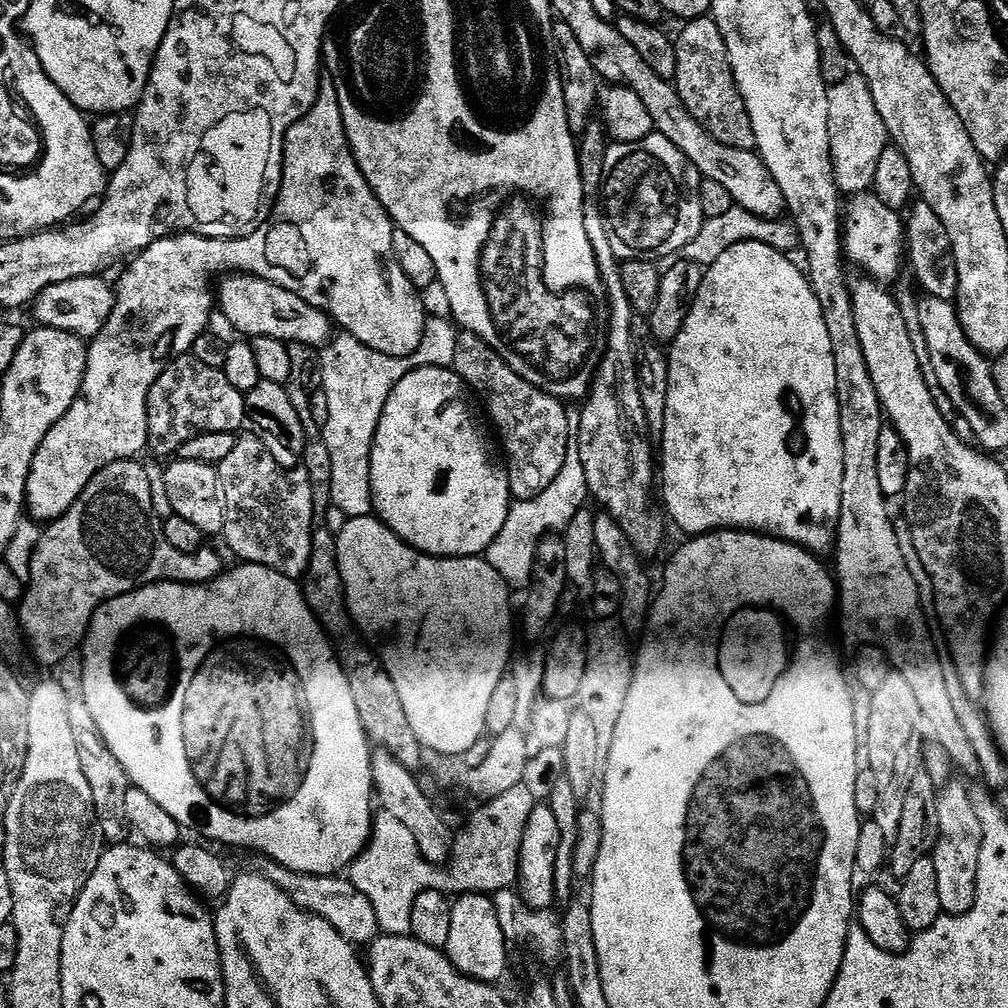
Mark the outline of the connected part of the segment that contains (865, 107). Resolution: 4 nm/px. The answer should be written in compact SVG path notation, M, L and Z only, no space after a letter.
M851 73L844 82L831 87L828 106L828 129L831 132L832 169L841 193L858 194L871 189L876 158L886 146L884 123L876 115L868 82L859 73Z

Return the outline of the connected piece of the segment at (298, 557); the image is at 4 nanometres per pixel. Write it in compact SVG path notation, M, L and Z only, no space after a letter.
M241 435L226 459L218 465L220 490L224 497L222 540L245 564L261 564L299 581L314 555L311 491L296 492L289 473L274 458L259 435Z

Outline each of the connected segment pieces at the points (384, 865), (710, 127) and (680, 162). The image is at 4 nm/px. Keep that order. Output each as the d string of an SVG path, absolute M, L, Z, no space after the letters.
M380 810L372 822L372 837L363 852L352 861L346 876L374 910L381 933L407 936L412 930L411 910L415 900L424 891L441 887L439 871L441 869L437 865L423 856L409 827L394 818L394 814Z
M697 18L683 25L680 37L675 37L676 75L674 87L680 96L680 103L710 135L730 146L734 150L753 151L756 146L750 114L744 105L744 99L736 88L736 79L732 73L732 63L715 20Z
M653 134L647 136L646 139L638 141L636 144L618 144L613 143L607 149L605 154L605 172L602 183L602 193L604 192L604 232L608 235L608 244L612 247L614 255L620 259L620 262L629 260L646 260L649 262L660 262L663 256L675 257L677 254L683 253L688 243L695 239L696 235L702 230L706 213L700 205L700 196L696 193L696 180L698 181L698 173L695 168L689 164L678 146L674 146L674 142L670 142L662 135Z

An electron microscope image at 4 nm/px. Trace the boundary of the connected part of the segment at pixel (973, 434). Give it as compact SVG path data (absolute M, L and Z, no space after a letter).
M926 296L919 301L918 306L919 306L919 319L921 321L921 326L922 326L921 331L925 334L927 338L928 348L930 349L931 353L936 356L940 355L954 362L966 362L965 363L965 365L967 366L966 370L974 372L972 392L970 395L971 399L974 402L976 400L978 403L982 404L980 405L981 409L978 406L975 407L973 405L974 402L971 401L970 398L962 398L962 392L960 392L960 384L959 384L959 377L963 373L961 367L957 367L954 363L948 360L940 360L934 366L934 378L932 377L933 383L936 386L942 388L944 394L950 394L949 398L952 398L952 400L954 400L954 406L951 409L951 411L953 413L956 413L957 415L959 414L959 416L962 418L958 422L955 421L954 430L956 434L960 437L961 440L975 447L978 448L981 447L983 451L990 450L994 452L992 454L1005 451L1007 448L1005 448L1005 446L1002 443L997 443L998 436L994 435L994 432L991 431L989 423L985 422L984 418L981 417L983 411L989 414L990 413L996 414L999 413L998 410L1001 411L1001 409L1005 407L1004 403L1002 402L1001 395L998 394L996 380L992 376L993 365L991 364L991 361L987 357L984 357L977 350L977 348L973 346L970 340L966 338L965 331L962 330L961 322L957 317L956 308L953 303L950 302L945 303L943 307L941 307L941 305L937 303L937 301L933 300L931 297Z

